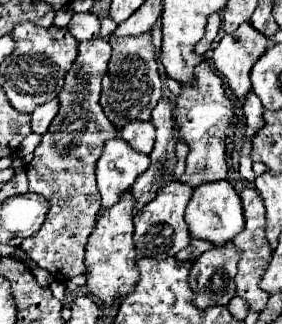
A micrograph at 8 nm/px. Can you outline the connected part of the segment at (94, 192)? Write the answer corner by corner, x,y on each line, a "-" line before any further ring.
104,38
78,42
78,56
66,74
64,88
58,94
60,110
48,132
42,136
40,146
34,150
32,162
26,164
30,192
44,196
50,202
50,210
42,228
34,236
26,238
20,248
60,282
68,282
86,270
84,250
102,202
94,168
102,154
104,140
116,134
114,124
106,118
98,102
100,80
106,74
110,54
112,48

